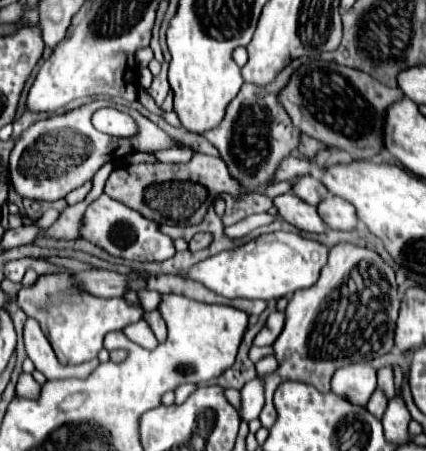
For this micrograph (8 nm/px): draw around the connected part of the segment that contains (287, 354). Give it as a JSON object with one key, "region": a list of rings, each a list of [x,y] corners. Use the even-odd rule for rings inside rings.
{"region":[[[340,242],[330,248],[328,262],[320,270],[316,284],[306,290],[298,290],[288,302],[286,326],[274,342],[274,352],[280,366],[274,374],[262,376],[266,388],[266,404],[260,414],[262,426],[270,428],[278,416],[272,396],[282,382],[296,380],[310,384],[320,392],[330,392],[330,378],[338,368],[368,362],[376,356],[392,352],[398,306],[400,298],[394,270],[380,258],[378,252],[352,242]]]}

